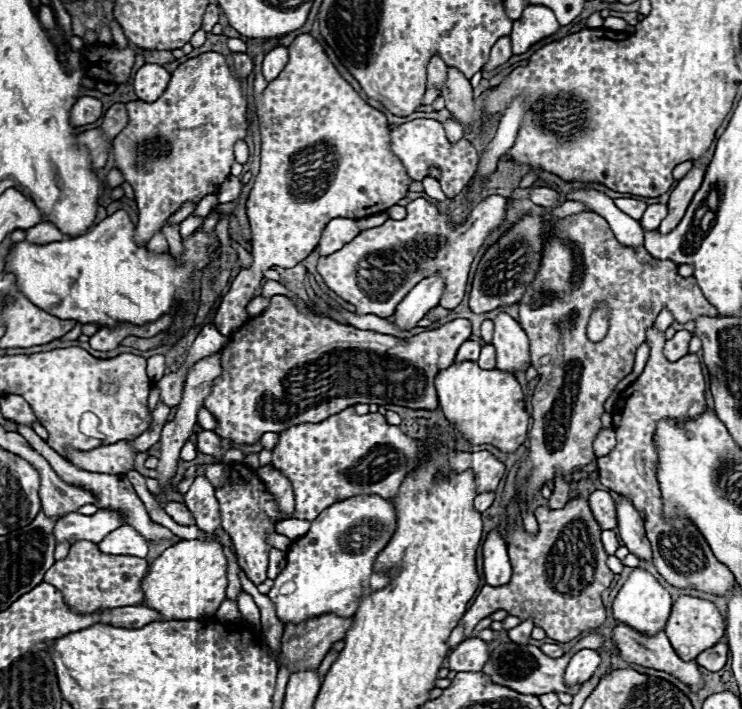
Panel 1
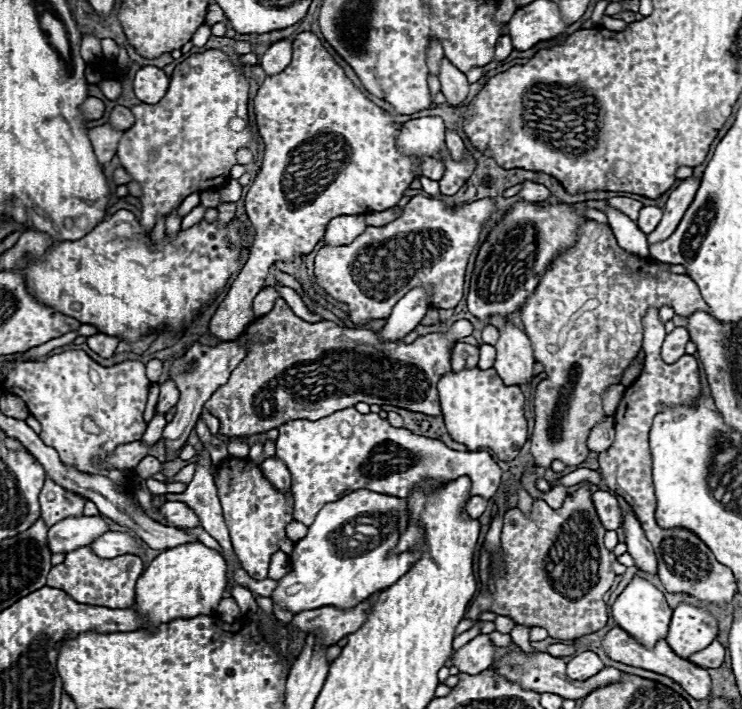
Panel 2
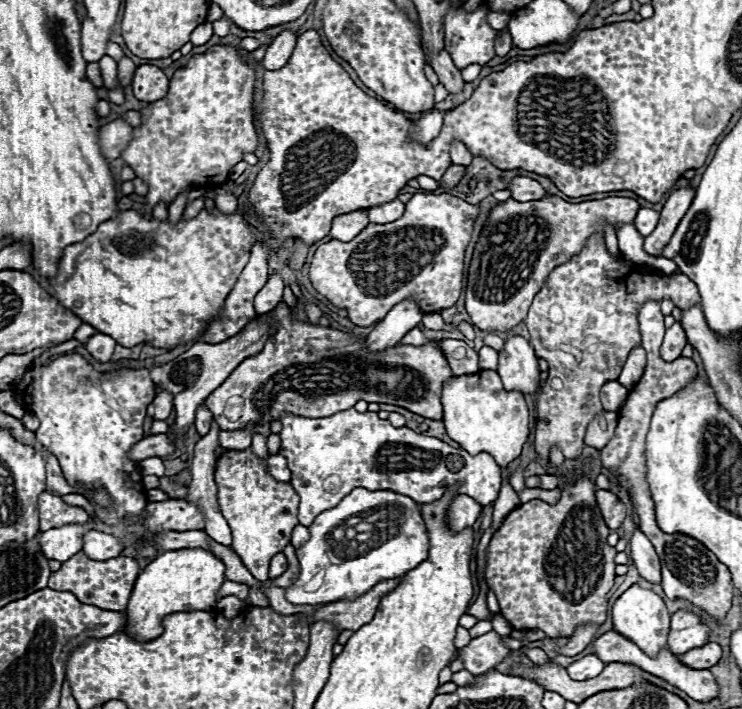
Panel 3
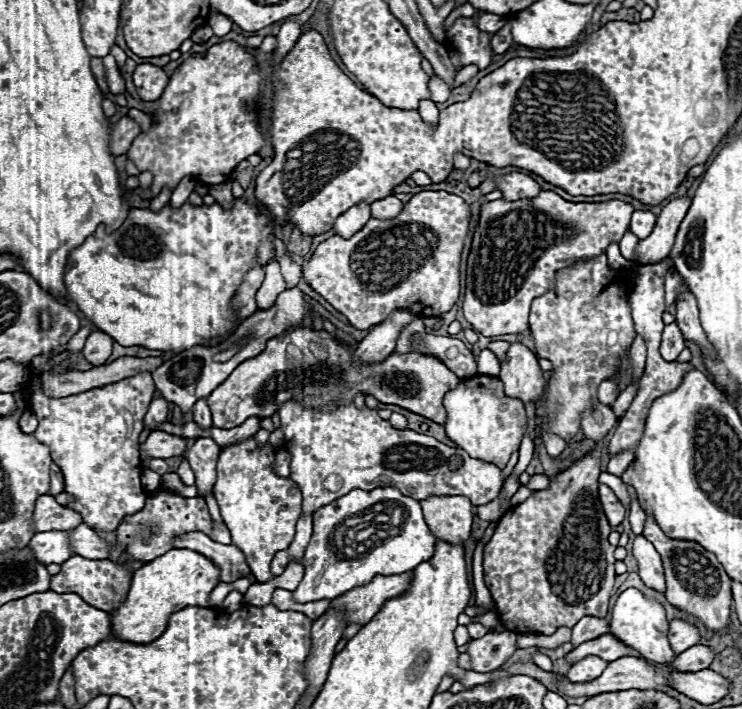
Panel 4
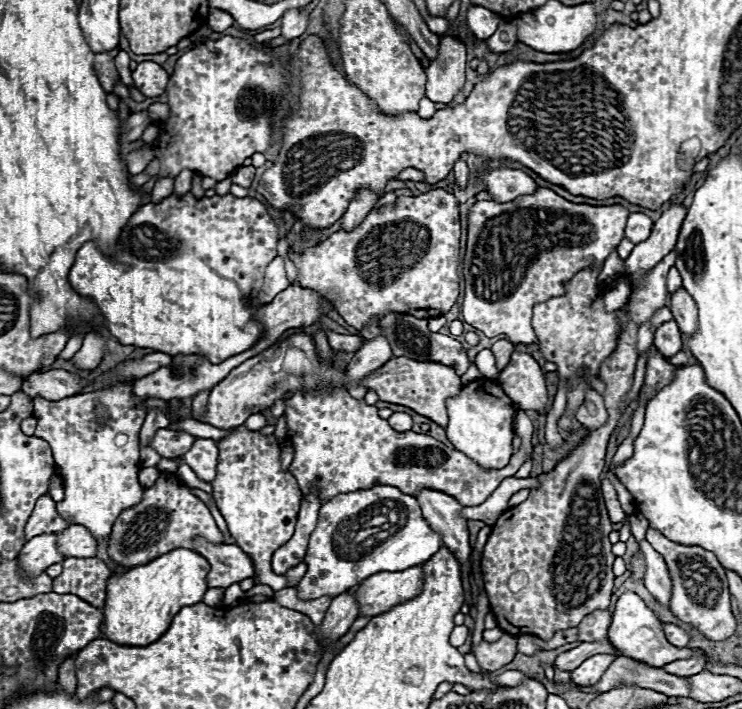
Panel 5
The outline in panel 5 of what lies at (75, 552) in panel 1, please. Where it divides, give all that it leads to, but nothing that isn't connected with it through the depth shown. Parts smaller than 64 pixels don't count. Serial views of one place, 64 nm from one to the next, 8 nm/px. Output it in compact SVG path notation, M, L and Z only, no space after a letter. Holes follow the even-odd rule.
M66 558L62 562L64 570L54 578L54 592L76 592L88 604L102 608L106 600L106 582L110 578L110 568L98 558Z

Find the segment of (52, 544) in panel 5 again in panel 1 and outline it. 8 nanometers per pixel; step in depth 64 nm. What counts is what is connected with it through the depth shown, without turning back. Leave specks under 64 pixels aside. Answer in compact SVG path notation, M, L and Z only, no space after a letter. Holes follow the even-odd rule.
M98 510L92 516L72 512L72 514L62 516L54 524L52 534L56 538L56 544L60 544L60 542L74 544L74 542L80 542L80 540L88 540L88 542L98 544L108 532L112 532L120 526L124 526L124 520L116 512Z

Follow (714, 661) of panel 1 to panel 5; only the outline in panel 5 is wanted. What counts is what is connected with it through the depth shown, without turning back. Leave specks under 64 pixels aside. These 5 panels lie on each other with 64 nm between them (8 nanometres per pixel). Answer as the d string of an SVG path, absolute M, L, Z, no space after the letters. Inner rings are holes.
M694 656L694 658L688 658L688 660L674 660L674 662L668 662L662 666L664 672L668 674L676 674L676 676L694 676L698 672L702 672L706 660L704 656Z

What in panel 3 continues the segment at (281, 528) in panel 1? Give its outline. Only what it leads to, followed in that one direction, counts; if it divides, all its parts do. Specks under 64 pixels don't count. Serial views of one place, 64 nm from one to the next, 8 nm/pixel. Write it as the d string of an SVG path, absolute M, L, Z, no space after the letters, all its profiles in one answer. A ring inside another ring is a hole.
M298 524L298 526L294 528L294 532L292 532L292 546L298 550L298 548L300 548L300 544L304 544L304 542L308 540L308 536L310 536L310 530L308 530L308 526L302 526L302 524Z

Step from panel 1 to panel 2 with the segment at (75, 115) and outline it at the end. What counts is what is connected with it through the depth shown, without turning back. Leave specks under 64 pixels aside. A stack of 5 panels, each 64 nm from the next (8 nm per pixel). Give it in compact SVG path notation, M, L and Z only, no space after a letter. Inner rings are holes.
M90 96L84 104L82 104L82 112L84 112L84 118L86 120L98 120L98 118L102 118L102 114L104 114L104 102L100 100L100 98L94 98L94 96Z

